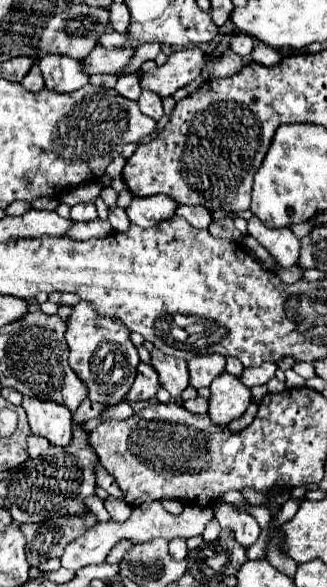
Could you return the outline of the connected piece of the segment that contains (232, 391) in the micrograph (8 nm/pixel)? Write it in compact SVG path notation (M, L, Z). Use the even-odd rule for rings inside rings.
M224 373L224 375L218 375L210 385L206 415L212 419L212 423L224 427L230 421L242 417L250 401L252 401L250 389L242 385L238 377Z

